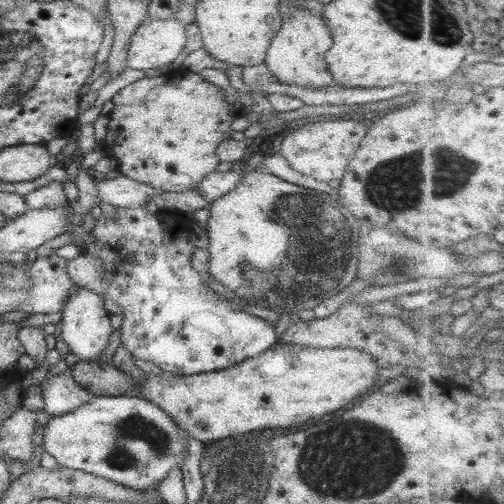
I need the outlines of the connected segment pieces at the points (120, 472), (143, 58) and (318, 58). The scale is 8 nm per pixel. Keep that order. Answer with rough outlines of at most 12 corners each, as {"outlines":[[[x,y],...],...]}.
{"outlines":[[[95,395],[40,429],[60,466],[134,490],[180,468],[177,423]],[[148,16],[130,40],[126,67],[163,69],[181,56],[186,27]],[[286,8],[265,64],[282,84],[328,88],[320,14]]]}

